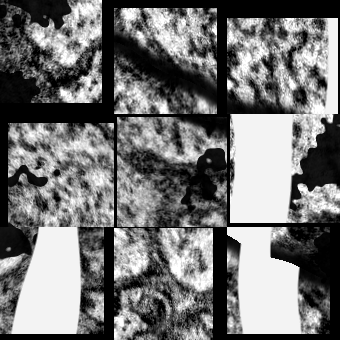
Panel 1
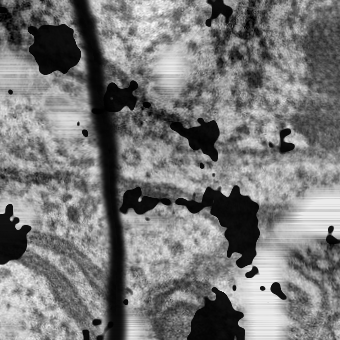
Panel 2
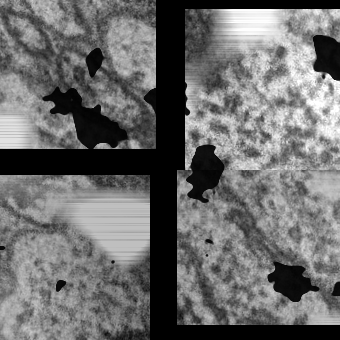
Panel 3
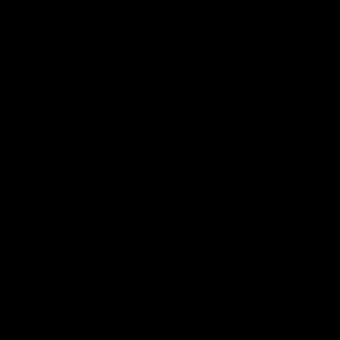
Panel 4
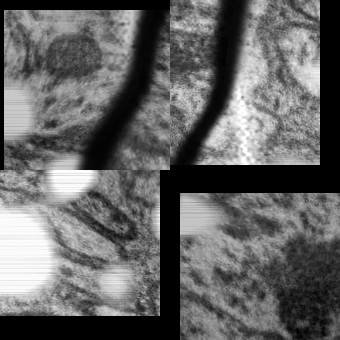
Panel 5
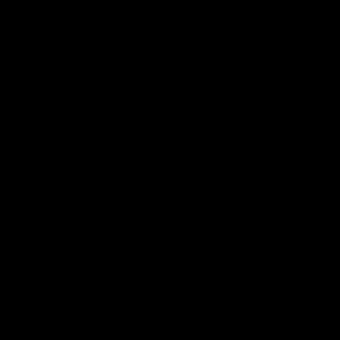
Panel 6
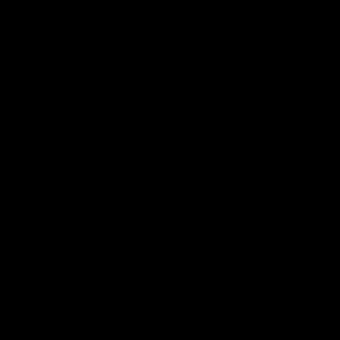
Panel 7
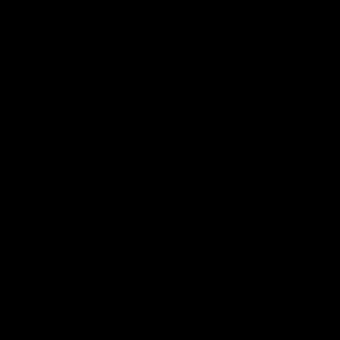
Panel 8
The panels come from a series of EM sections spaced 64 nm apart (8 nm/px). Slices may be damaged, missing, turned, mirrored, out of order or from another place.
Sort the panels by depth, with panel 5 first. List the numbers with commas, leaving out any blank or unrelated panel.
5, 3, 1, 2

